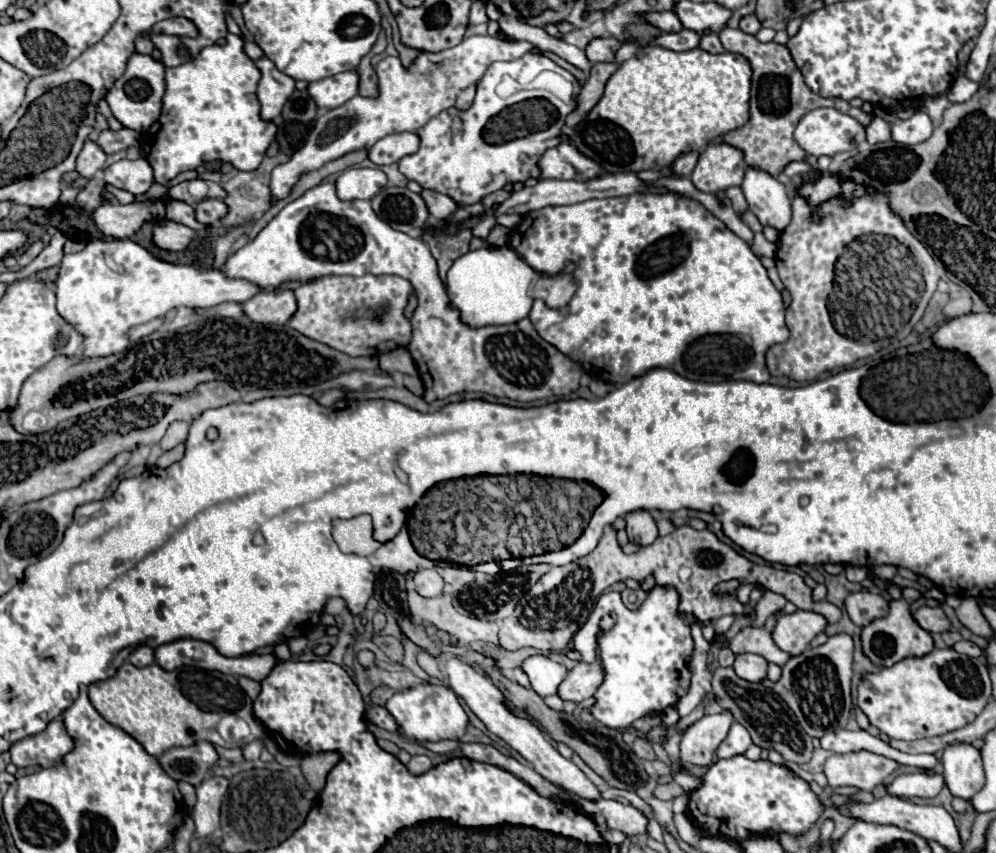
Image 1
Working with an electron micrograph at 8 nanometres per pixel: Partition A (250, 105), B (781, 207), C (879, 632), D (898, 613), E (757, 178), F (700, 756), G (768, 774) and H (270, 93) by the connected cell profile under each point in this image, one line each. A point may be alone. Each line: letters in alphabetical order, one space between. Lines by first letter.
A
B E
C D
F
G
H

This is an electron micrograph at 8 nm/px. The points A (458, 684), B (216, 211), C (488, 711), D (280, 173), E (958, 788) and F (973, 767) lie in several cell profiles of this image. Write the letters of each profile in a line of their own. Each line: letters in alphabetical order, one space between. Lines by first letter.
A C
B
D
E F

